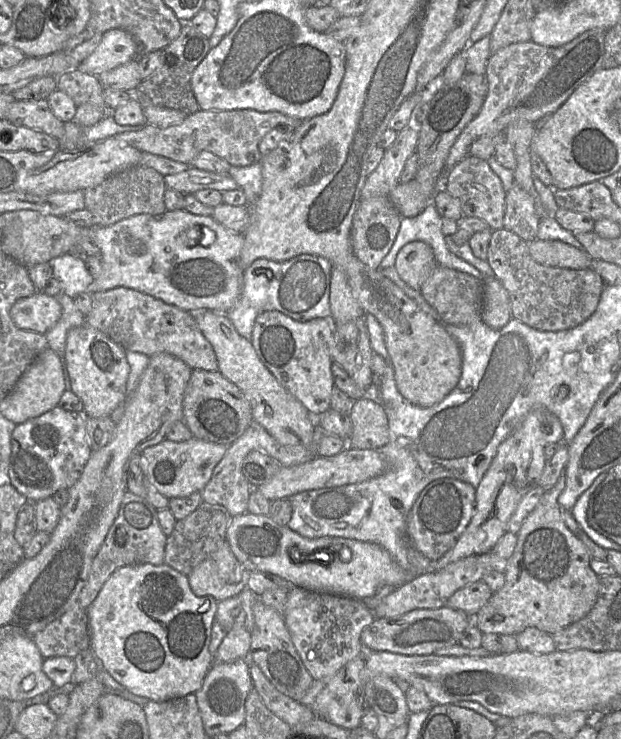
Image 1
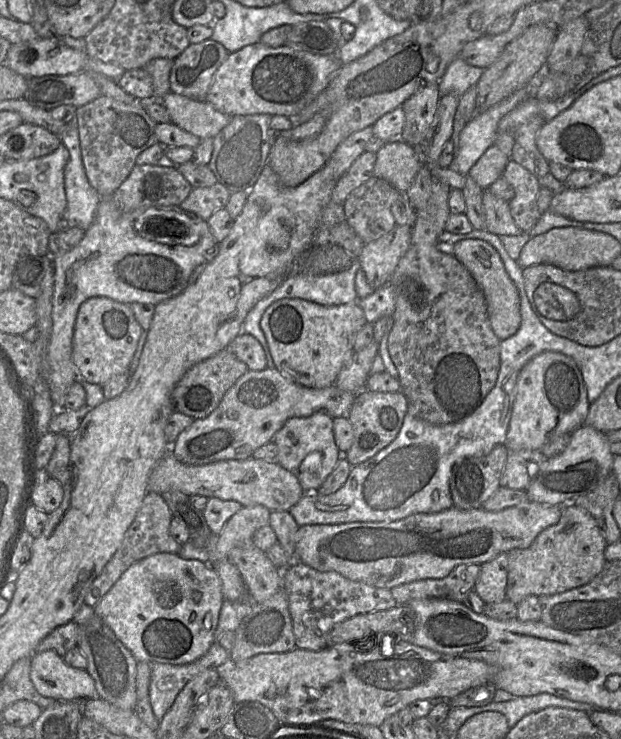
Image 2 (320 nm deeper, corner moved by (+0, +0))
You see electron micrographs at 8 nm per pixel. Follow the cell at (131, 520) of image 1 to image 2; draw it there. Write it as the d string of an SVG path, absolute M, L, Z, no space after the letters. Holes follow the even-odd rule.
M148 491L121 545L91 584L84 598L84 604L94 607L134 562L161 552L178 554L182 545L169 533L172 518L173 515L161 494Z

